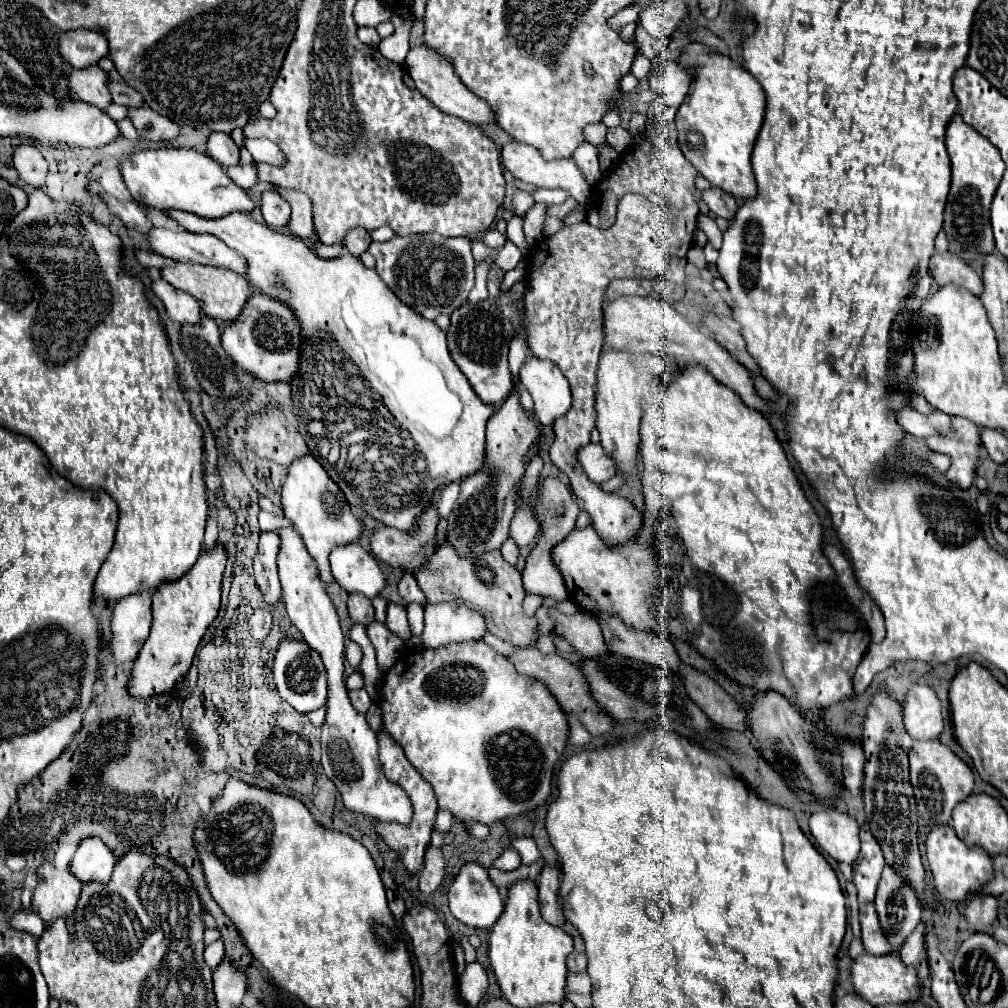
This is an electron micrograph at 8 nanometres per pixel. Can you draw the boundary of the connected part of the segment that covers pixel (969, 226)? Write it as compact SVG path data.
M959 114L949 122L947 136L945 136L947 152L953 166L953 180L951 180L951 192L945 206L945 222L943 230L949 240L949 252L959 256L963 262L981 262L987 254L995 252L995 240L991 232L991 200L995 196L995 188L999 186L999 180L1005 172L1005 162L995 146L987 142L979 132L973 132L971 126L967 126Z

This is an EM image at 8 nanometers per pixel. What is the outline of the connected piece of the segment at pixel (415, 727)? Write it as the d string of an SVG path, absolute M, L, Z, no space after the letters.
M463 642L463 644L441 646L441 648L429 648L429 650L421 650L421 652L405 652L397 660L397 664L385 672L385 680L383 680L383 686L379 690L379 706L383 710L383 726L387 728L387 732L391 736L395 736L395 740L401 744L405 756L417 768L417 772L423 776L423 780L433 786L437 800L439 800L439 808L449 810L459 820L461 826L469 826L471 822L491 826L493 822L505 820L509 816L517 816L517 814L525 814L529 810L535 810L537 806L541 806L551 796L553 770L555 770L555 764L565 750L567 736L569 736L567 716L561 710L555 696L549 692L549 688L543 682L519 674L515 670L515 666L507 658L497 654L489 644Z

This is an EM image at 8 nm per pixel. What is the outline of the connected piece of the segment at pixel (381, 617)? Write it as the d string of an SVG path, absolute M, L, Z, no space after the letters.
M377 596L377 598L373 598L373 606L375 606L375 620L377 622L385 622L385 616L387 616L387 600L383 598L383 596Z

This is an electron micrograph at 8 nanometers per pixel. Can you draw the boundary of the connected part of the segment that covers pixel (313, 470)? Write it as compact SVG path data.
M303 456L301 460L295 460L291 464L289 476L283 482L281 490L281 504L285 510L285 518L289 518L295 524L307 546L307 552L317 562L321 580L325 584L333 584L335 580L329 568L329 554L337 546L357 542L359 536L363 534L363 522L353 516L339 486L329 478L329 474L313 456Z

